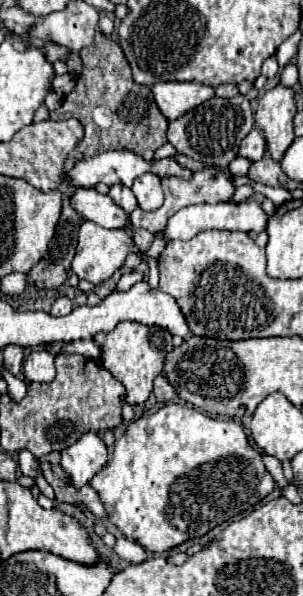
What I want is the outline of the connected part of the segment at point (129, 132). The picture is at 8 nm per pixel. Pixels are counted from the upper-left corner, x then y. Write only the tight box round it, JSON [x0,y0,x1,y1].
[51,31,167,169]

